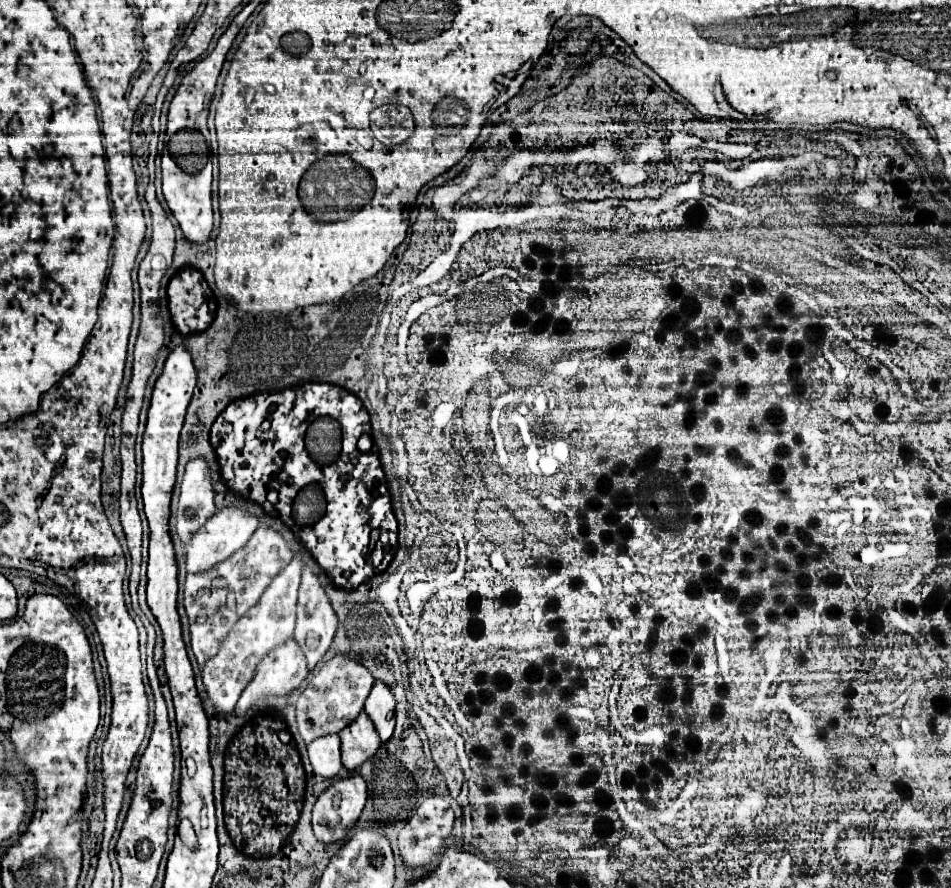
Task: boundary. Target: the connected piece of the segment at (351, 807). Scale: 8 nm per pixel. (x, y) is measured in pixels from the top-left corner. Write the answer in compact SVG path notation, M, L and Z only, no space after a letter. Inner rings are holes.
M360 775L332 781L332 785L318 797L318 801L312 809L312 813L314 813L312 829L314 829L314 835L318 837L318 841L322 841L326 845L342 841L358 823L364 805L366 805L366 783Z

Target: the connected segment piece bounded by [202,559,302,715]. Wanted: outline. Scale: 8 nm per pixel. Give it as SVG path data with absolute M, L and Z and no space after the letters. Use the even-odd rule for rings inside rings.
M292 559L292 563L282 569L256 607L252 607L228 633L224 639L220 651L216 657L212 657L206 667L202 669L204 687L208 693L208 699L222 715L232 715L240 693L246 689L246 685L252 681L256 667L260 665L262 657L270 653L270 649L276 649L278 645L284 645L286 639L294 633L294 609L296 609L296 597L298 597L298 585L300 585L300 573L302 563L300 559Z

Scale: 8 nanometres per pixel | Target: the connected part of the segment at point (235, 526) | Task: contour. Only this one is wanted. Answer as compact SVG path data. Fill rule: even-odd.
M228 507L228 509L220 509L216 511L206 525L202 525L196 533L192 543L186 545L186 569L188 573L202 573L206 569L212 569L214 565L226 561L226 557L230 557L234 551L238 551L242 545L246 545L246 541L254 535L254 529L258 527L258 519L246 511Z

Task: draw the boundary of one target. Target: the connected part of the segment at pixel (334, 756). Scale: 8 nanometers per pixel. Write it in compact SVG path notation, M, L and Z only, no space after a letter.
M330 735L330 737L320 737L314 739L308 745L308 755L310 763L314 767L314 773L324 777L324 779L336 779L342 763L340 763L340 737Z

